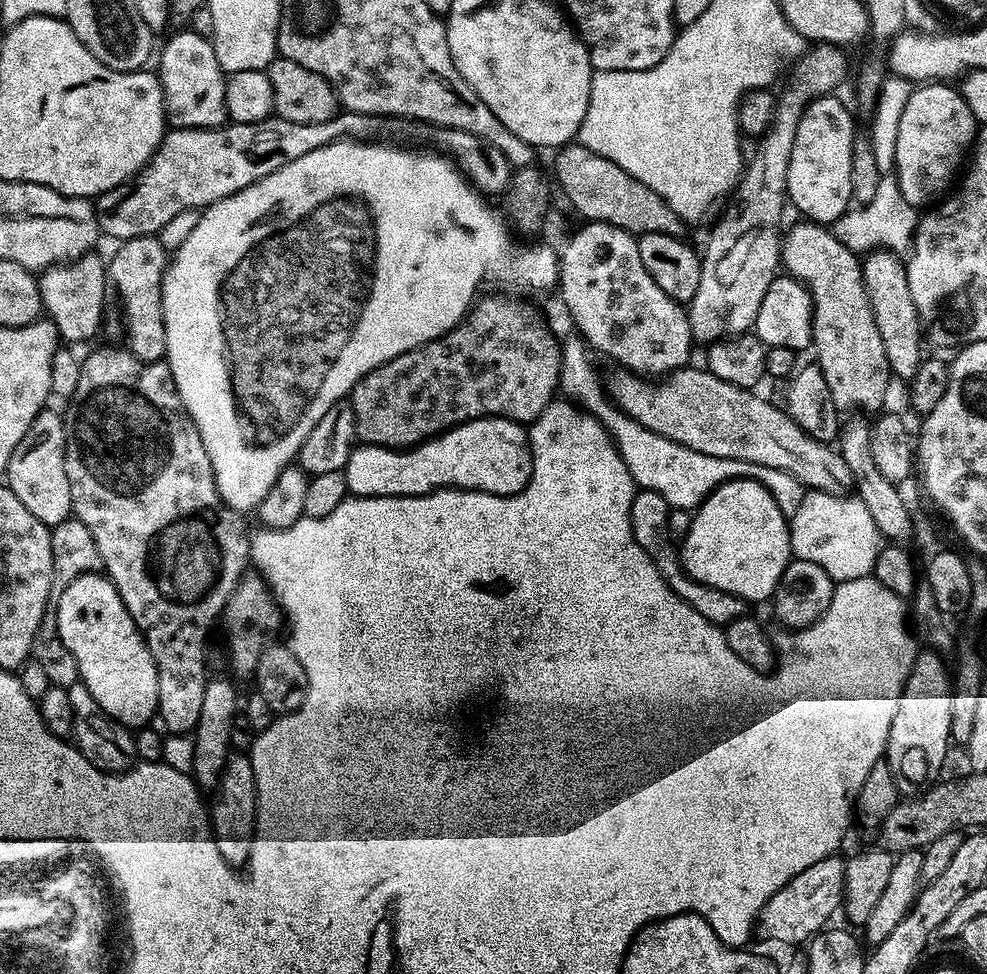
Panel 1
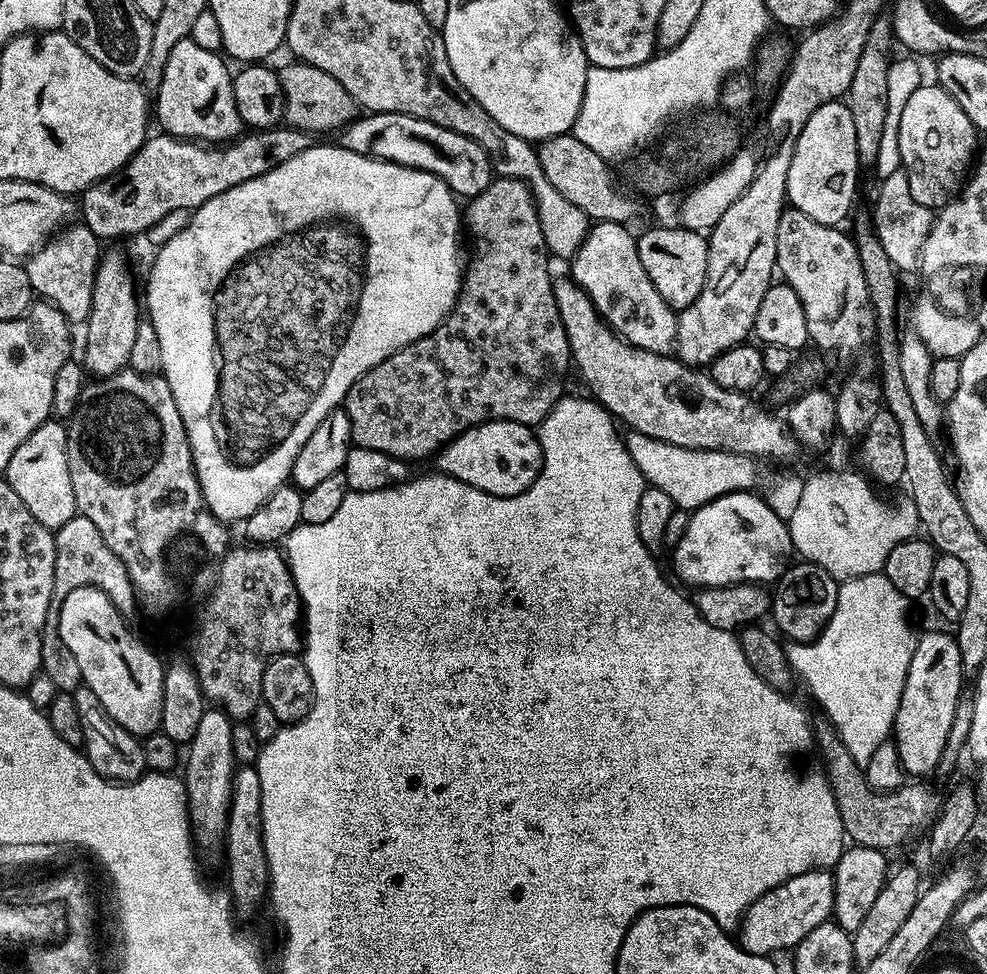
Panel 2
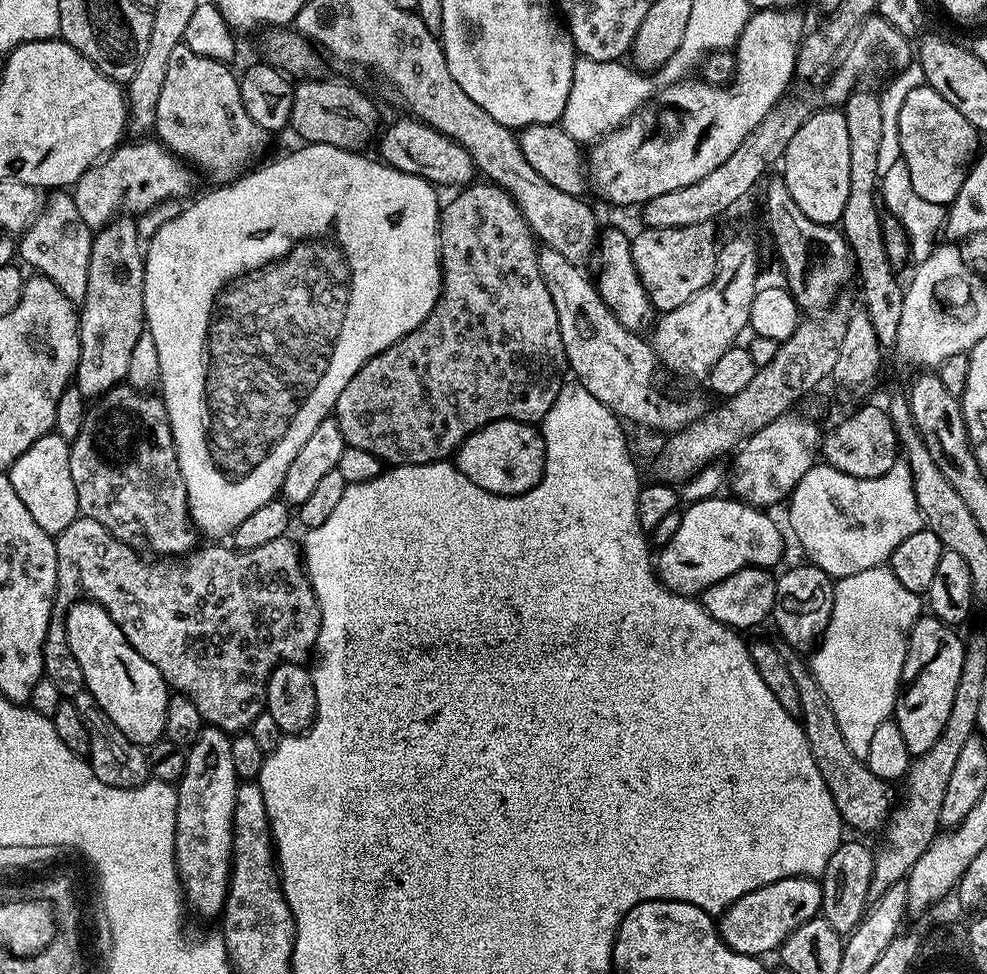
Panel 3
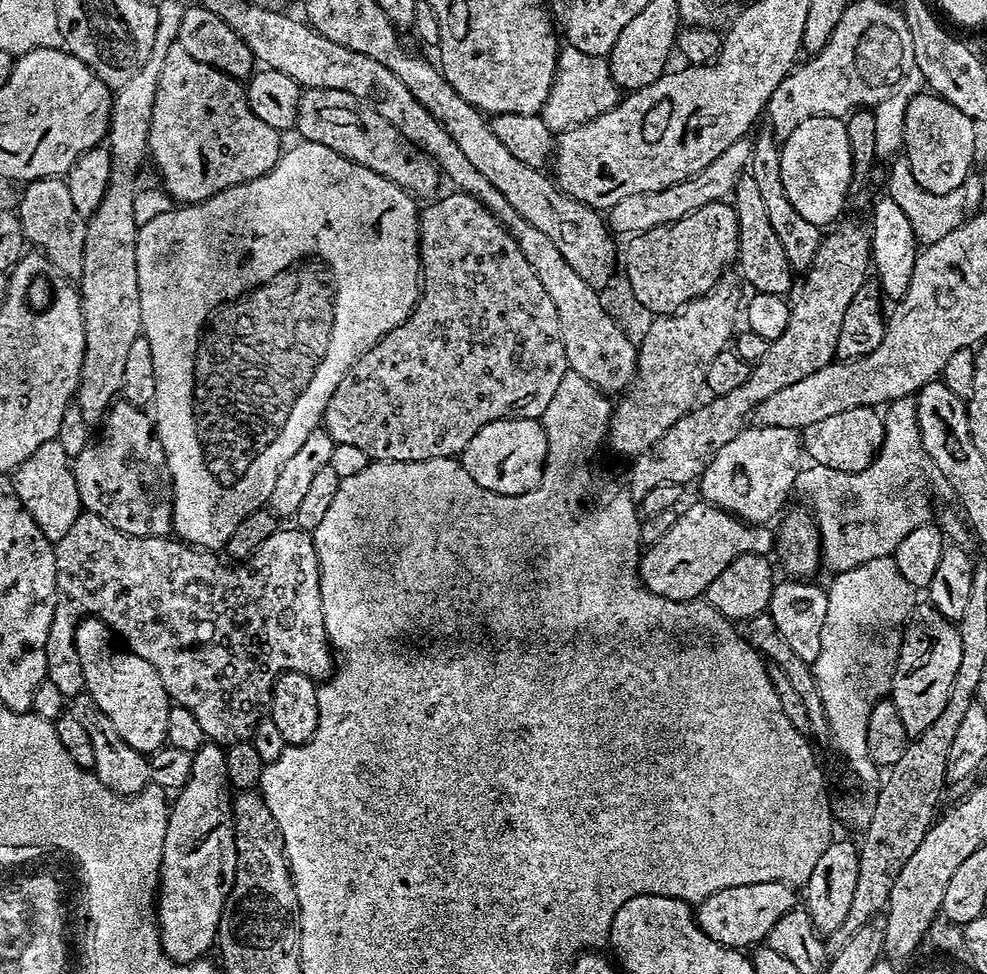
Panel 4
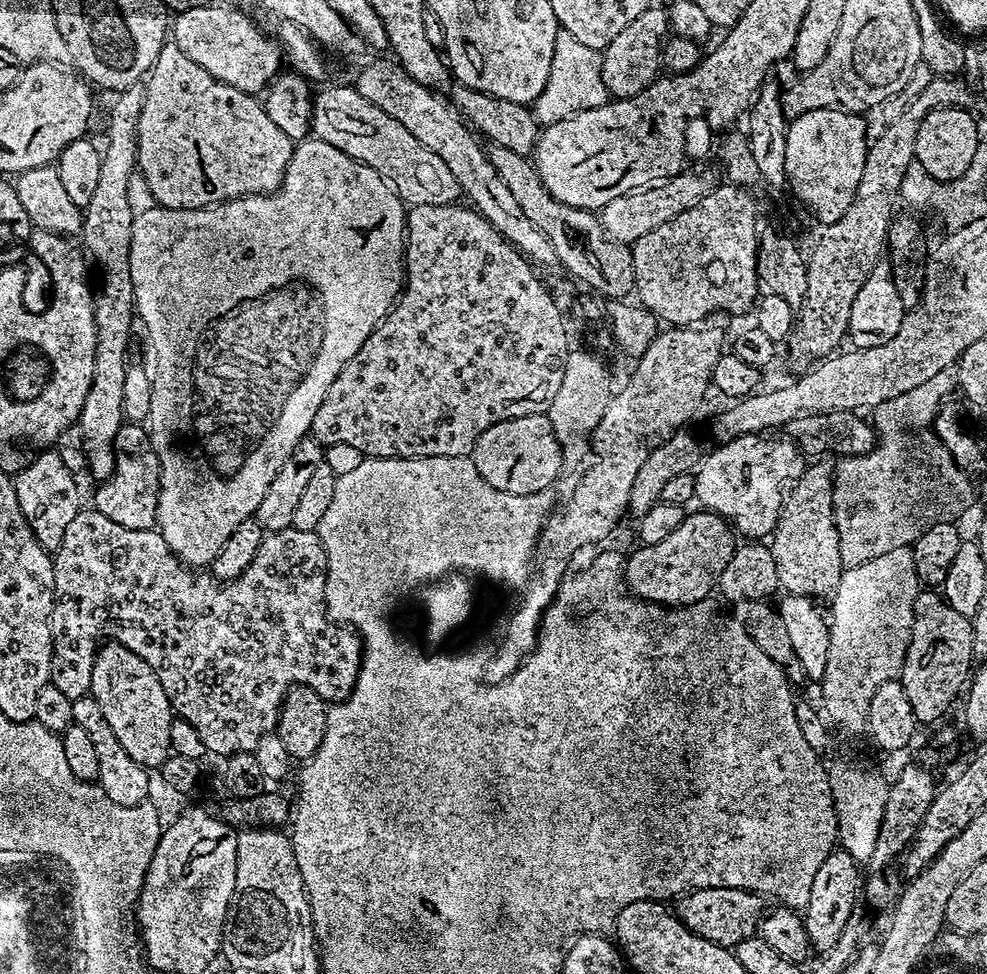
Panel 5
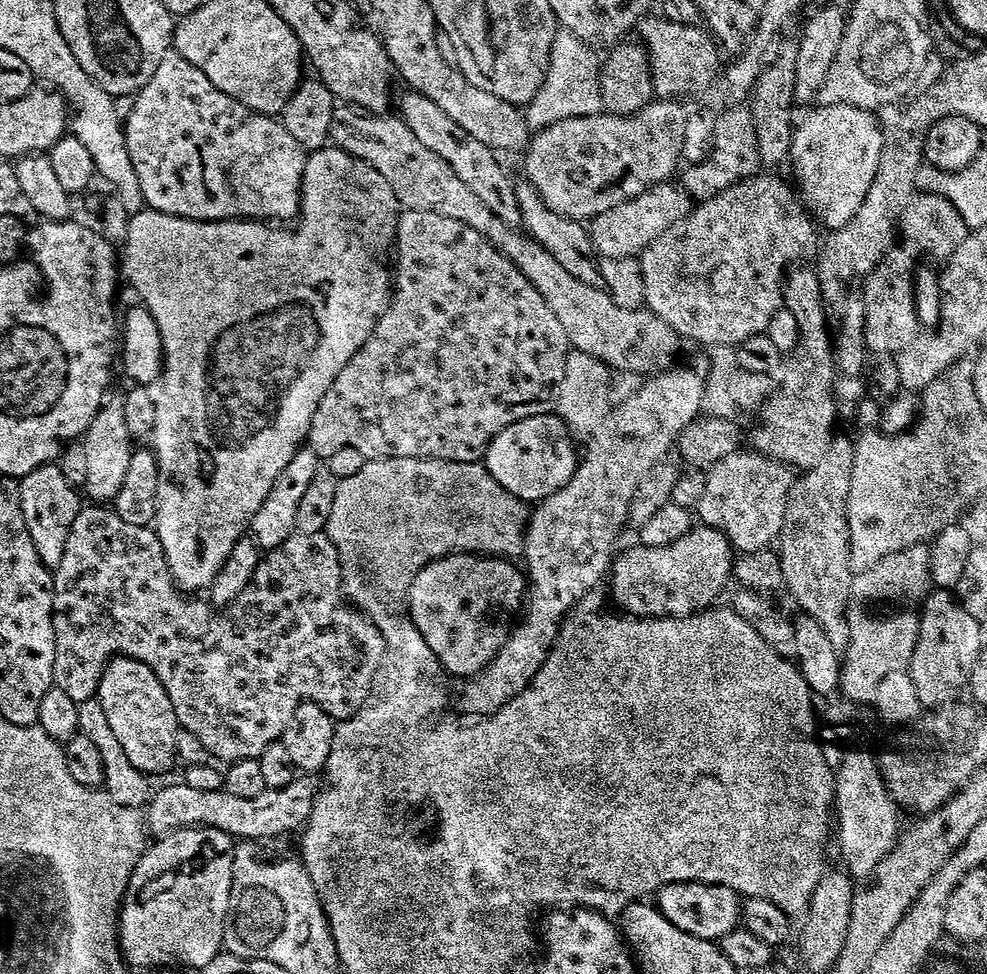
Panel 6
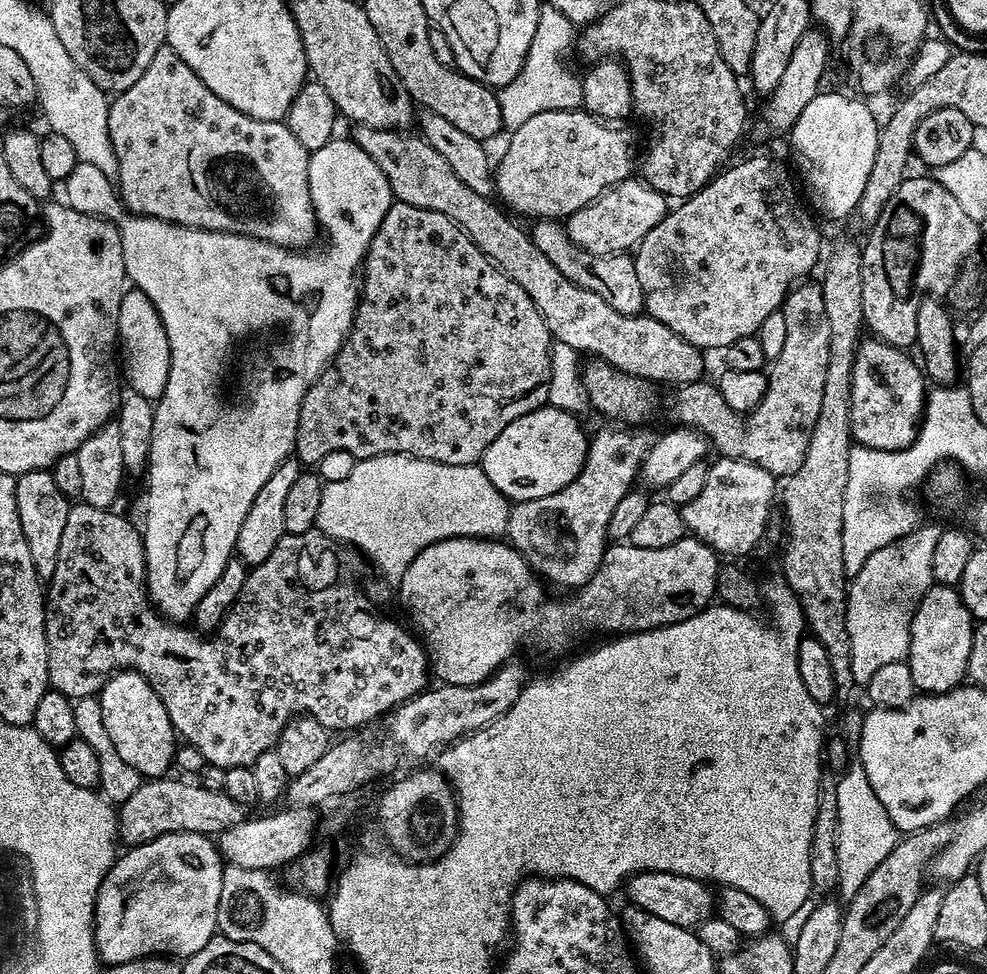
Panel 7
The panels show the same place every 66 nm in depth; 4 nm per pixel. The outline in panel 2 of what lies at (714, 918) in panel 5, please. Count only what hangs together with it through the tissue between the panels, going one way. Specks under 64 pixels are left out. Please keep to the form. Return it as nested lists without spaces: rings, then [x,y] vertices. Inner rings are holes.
[[[817,870],[815,872],[807,872],[806,874],[798,874],[792,876],[786,882],[777,884],[768,892],[757,896],[754,903],[746,909],[740,918],[738,925],[738,943],[740,947],[745,948],[750,954],[755,956],[771,957],[772,952],[780,952],[783,948],[787,950],[793,949],[798,941],[806,936],[814,928],[824,920],[832,916],[832,874],[828,870]]]

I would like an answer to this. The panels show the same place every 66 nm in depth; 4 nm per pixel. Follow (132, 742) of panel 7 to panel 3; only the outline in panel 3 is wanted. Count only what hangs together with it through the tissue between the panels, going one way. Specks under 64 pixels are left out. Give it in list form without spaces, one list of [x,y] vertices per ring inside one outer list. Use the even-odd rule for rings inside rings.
[[[81,598],[70,605],[64,617],[64,625],[68,649],[84,676],[84,688],[98,702],[106,718],[110,718],[110,722],[114,722],[114,726],[118,726],[118,730],[122,730],[122,734],[130,738],[130,742],[141,746],[155,744],[164,736],[166,706],[170,695],[170,687],[158,667],[142,658],[142,655],[134,650],[126,634],[122,634],[122,630],[114,622],[114,618],[110,618],[108,611],[94,600]]]

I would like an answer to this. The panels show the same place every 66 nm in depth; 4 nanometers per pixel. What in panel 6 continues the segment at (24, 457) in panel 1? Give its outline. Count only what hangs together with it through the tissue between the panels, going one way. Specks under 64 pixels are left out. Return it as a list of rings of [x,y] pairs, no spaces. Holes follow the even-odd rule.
[[[56,462],[43,464],[30,470],[30,474],[19,477],[18,483],[22,502],[22,518],[26,518],[26,530],[30,530],[30,542],[34,542],[34,550],[38,550],[38,558],[45,566],[49,570],[55,570],[62,559],[62,550],[66,546],[70,526],[81,510],[81,493],[73,484],[66,482],[59,463]]]

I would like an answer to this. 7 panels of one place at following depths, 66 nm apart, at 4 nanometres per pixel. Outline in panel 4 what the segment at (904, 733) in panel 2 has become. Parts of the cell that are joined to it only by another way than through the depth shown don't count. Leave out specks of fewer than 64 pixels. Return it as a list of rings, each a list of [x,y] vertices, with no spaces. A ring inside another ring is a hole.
[[[931,603],[922,604],[908,617],[903,629],[900,658],[896,662],[890,689],[890,698],[898,706],[898,712],[902,714],[910,734],[921,734],[932,728],[946,710],[963,656],[959,627],[933,608]]]

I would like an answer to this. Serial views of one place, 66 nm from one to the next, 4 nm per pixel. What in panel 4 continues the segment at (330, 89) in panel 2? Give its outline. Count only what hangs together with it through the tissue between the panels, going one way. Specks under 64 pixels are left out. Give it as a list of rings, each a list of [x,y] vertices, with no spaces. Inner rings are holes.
[[[303,89],[295,131],[300,132],[301,141],[330,146],[330,150],[342,154],[347,160],[366,166],[374,170],[374,174],[394,182],[413,198],[432,198],[441,191],[442,173],[435,160],[405,140],[397,128],[382,118],[382,114],[378,114],[363,100],[354,98],[354,94],[346,94],[346,90]]]

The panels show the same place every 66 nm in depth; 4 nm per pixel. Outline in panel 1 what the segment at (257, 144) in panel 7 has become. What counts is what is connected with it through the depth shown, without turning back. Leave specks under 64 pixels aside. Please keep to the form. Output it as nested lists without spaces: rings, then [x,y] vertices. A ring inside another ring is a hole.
[[[195,30],[188,32],[176,32],[164,44],[164,49],[159,49],[158,60],[160,56],[160,68],[158,75],[160,85],[164,91],[164,114],[167,123],[172,128],[219,128],[225,123],[226,113],[224,110],[224,99],[226,90],[224,81],[226,74],[220,68],[218,58],[214,54],[214,46],[207,35],[201,34]]]

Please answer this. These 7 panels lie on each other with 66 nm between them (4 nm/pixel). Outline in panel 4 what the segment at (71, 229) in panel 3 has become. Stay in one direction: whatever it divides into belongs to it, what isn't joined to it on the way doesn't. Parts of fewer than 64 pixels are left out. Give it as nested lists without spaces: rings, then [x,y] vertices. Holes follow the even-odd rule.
[[[59,176],[38,178],[37,180],[27,181],[23,185],[23,188],[18,196],[18,215],[20,217],[20,229],[22,230],[25,241],[31,247],[33,244],[34,247],[41,248],[44,251],[45,258],[60,271],[57,273],[61,277],[67,278],[72,282],[79,281],[82,274],[82,250],[86,246],[86,226],[88,222],[85,216],[78,214],[73,200],[70,199],[67,179]]]

